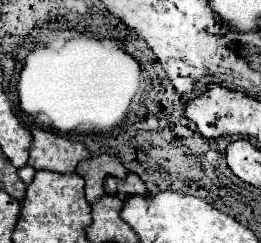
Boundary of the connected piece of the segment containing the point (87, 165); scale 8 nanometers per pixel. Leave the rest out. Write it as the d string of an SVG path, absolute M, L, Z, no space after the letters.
M99 155L91 157L87 161L81 161L77 165L77 175L85 179L85 195L89 205L93 205L99 197L105 195L103 191L103 181L107 175L111 177L127 177L127 169L119 163L119 159L109 157L109 155Z

